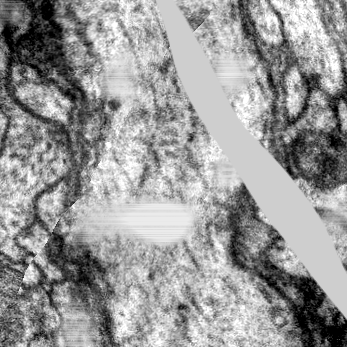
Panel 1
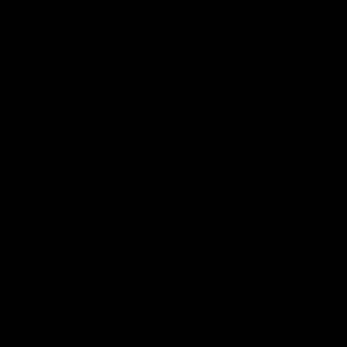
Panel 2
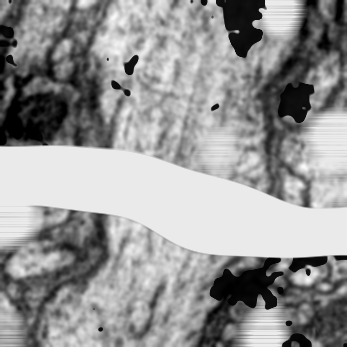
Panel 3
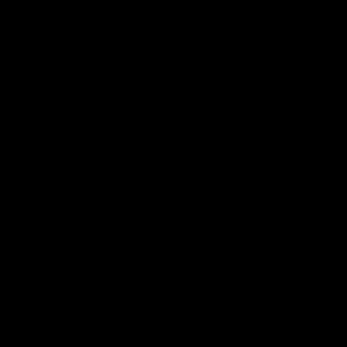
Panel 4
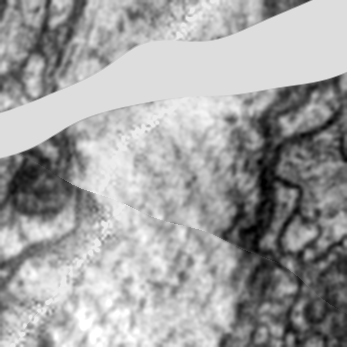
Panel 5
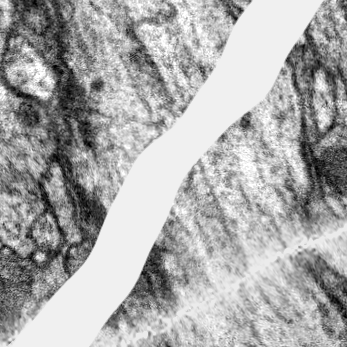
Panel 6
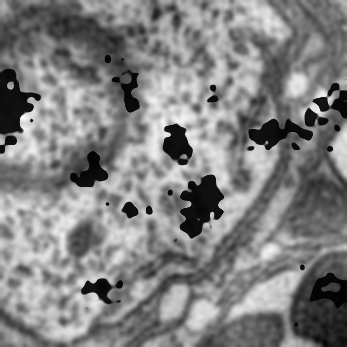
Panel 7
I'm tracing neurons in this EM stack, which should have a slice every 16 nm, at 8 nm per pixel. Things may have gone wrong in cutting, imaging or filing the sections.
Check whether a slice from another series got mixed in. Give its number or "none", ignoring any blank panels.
7

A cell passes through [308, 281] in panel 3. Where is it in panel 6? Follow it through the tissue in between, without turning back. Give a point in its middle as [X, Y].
[46, 231]

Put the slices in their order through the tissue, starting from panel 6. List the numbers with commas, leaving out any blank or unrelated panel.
6, 1, 5, 3

